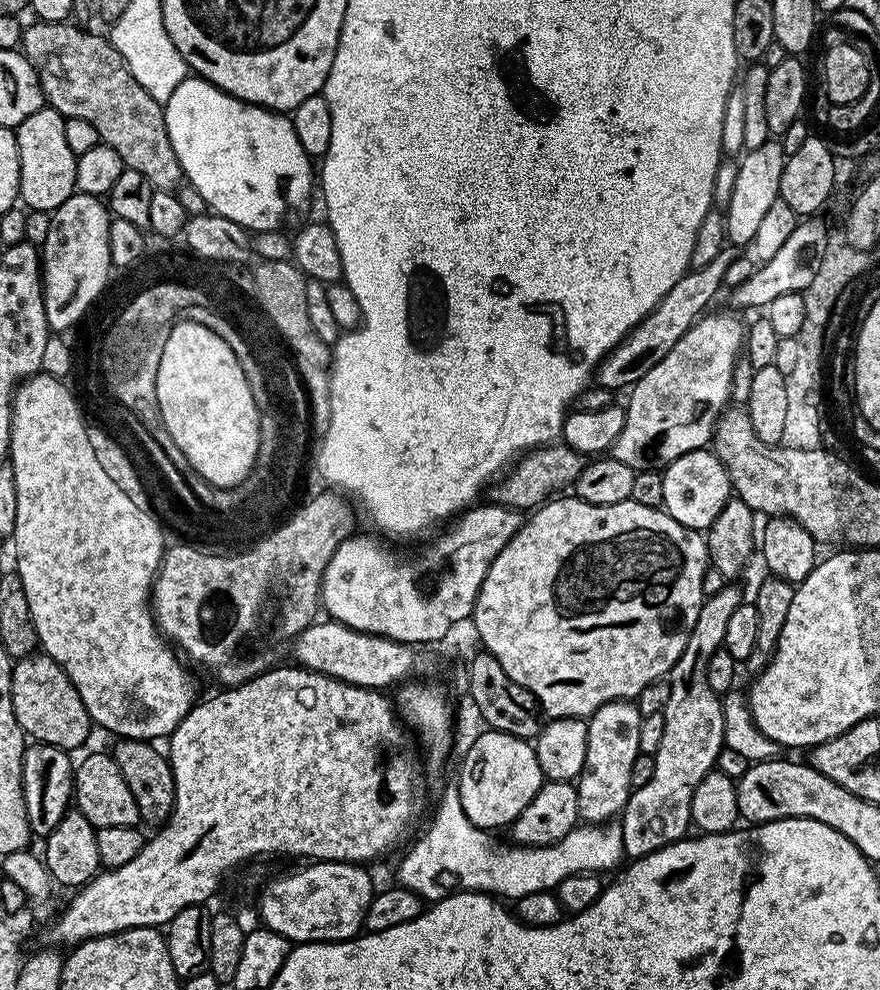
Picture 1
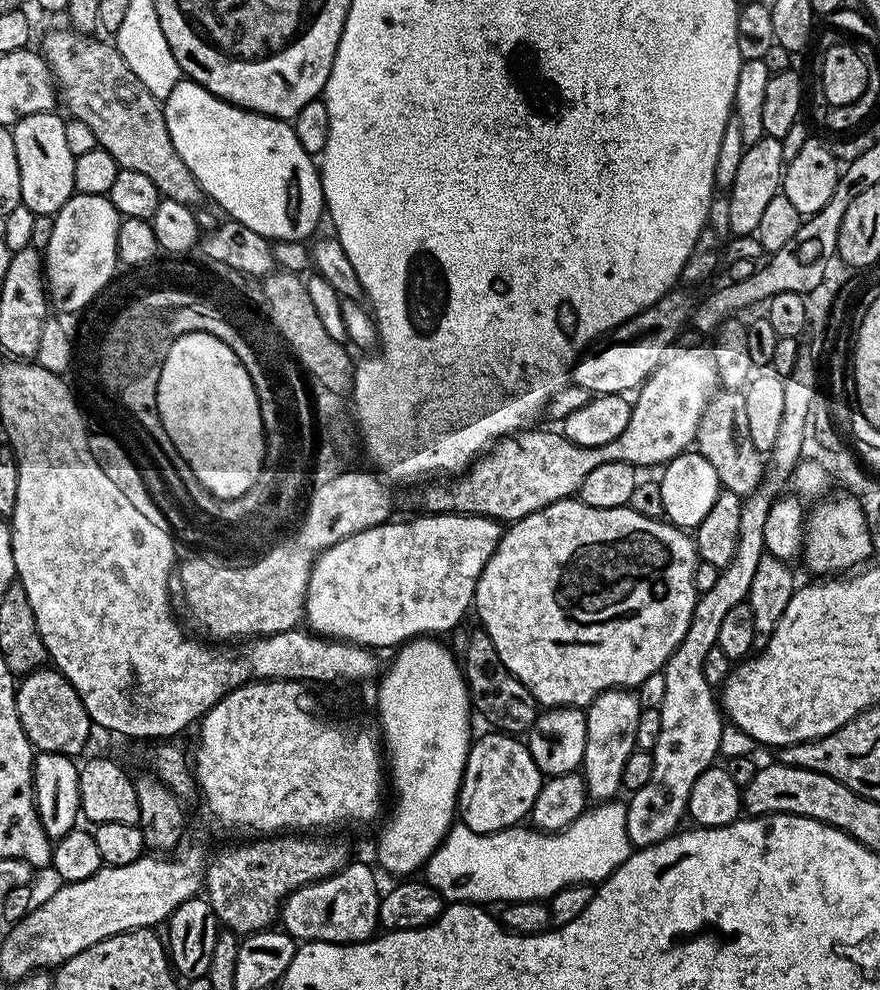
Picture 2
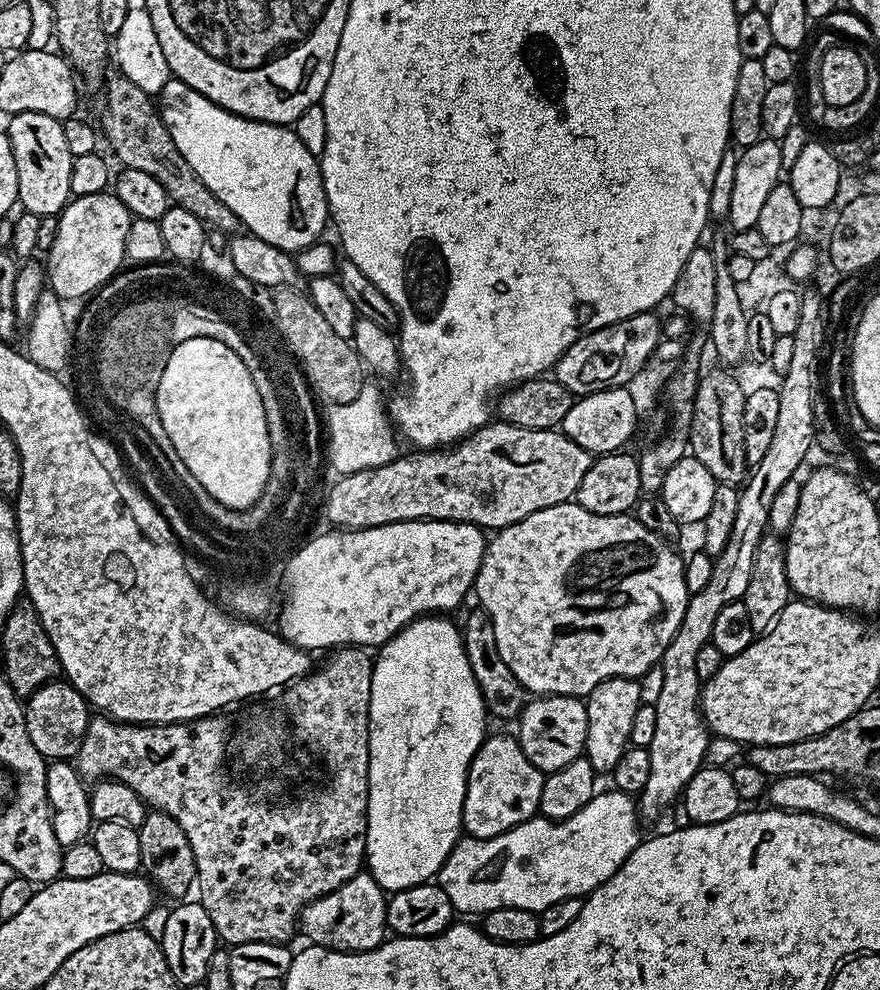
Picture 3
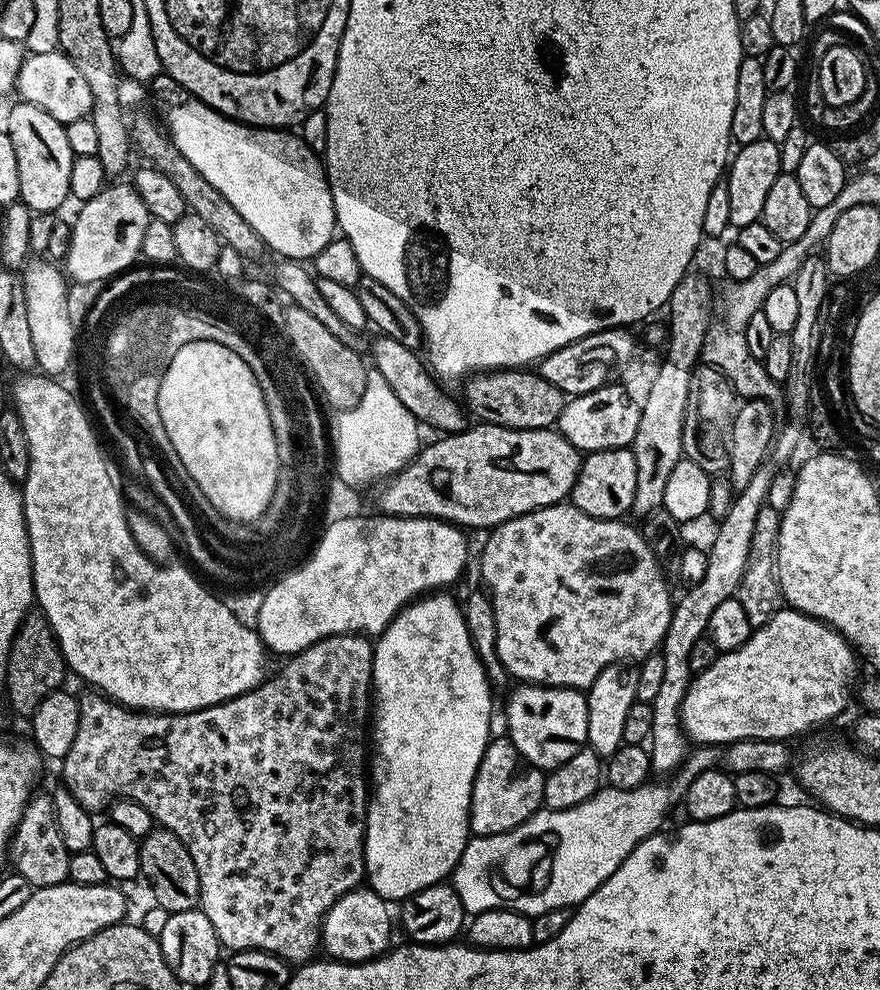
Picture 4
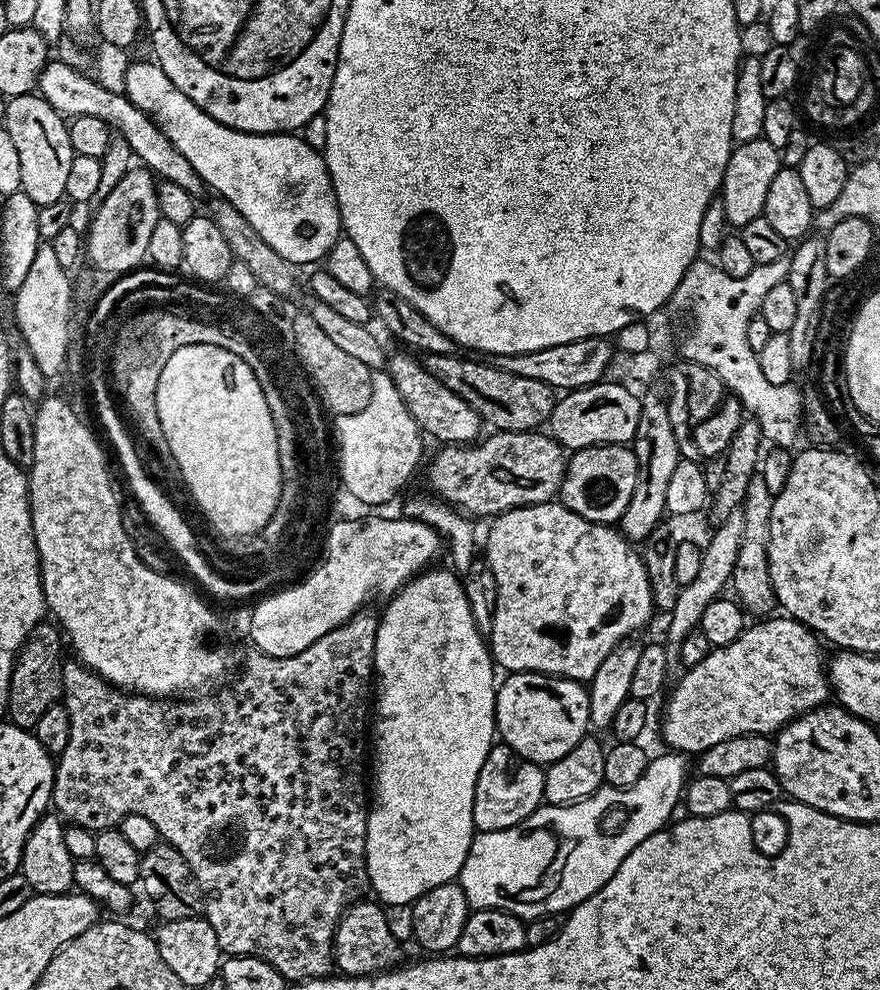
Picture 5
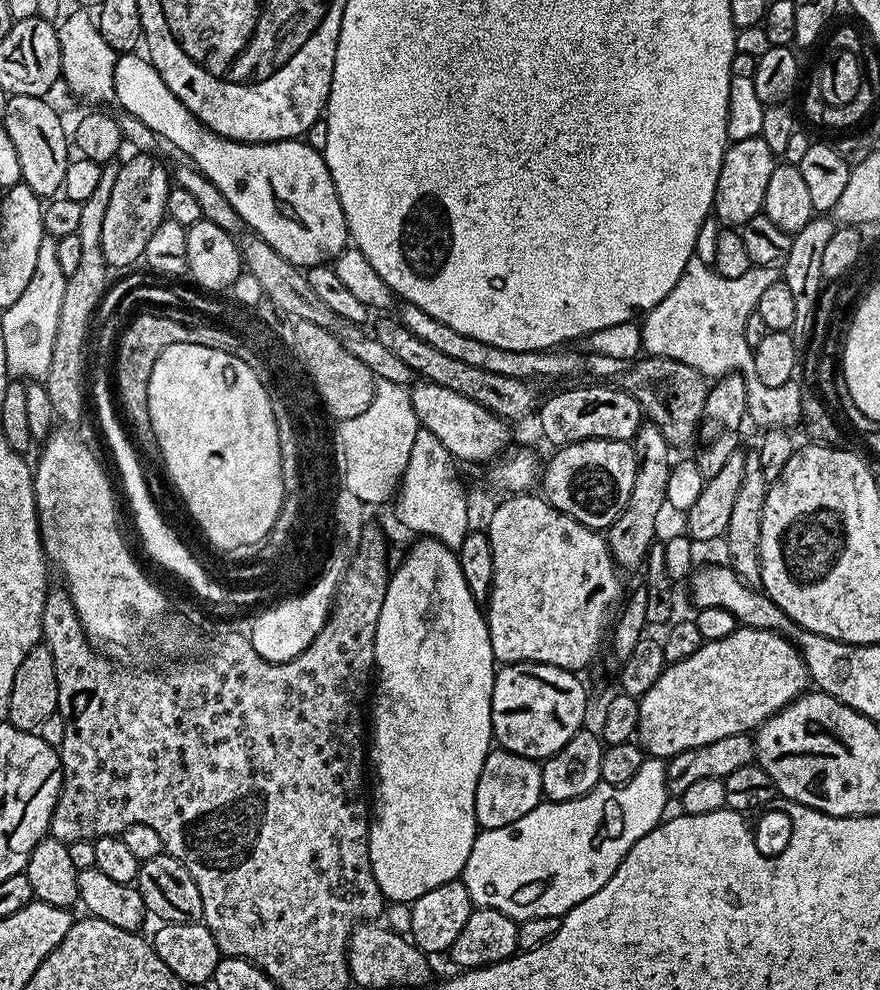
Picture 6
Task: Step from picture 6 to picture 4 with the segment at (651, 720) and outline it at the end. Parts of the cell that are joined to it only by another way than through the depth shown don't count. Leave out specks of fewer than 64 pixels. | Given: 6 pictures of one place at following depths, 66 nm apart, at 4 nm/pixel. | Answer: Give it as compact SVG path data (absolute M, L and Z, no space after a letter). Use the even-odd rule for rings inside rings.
M785 606L780 611L775 612L761 628L755 629L752 637L746 642L742 642L742 646L738 646L738 650L719 653L716 661L710 667L693 675L692 683L686 690L686 698L680 707L680 724L684 728L684 734L689 741L695 742L697 745L718 744L727 746L734 743L735 740L791 741L791 736L800 736L803 732L810 731L815 724L824 724L827 720L834 719L847 706L848 683L856 676L856 659L858 659L857 653L843 634L835 632L823 620L815 620L813 616L808 616L805 612L798 612L795 608Z

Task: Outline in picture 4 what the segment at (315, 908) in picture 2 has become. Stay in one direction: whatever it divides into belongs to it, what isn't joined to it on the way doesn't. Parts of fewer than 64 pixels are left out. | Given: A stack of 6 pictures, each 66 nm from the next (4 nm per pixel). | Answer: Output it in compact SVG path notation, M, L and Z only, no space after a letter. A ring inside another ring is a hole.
M361 886L342 894L334 906L324 915L323 922L320 923L320 942L323 951L328 951L327 955L334 960L343 960L346 964L361 964L367 960L374 960L378 956L389 951L390 943L388 939L392 936L392 916L388 913L389 901L384 900L376 892L367 886Z

